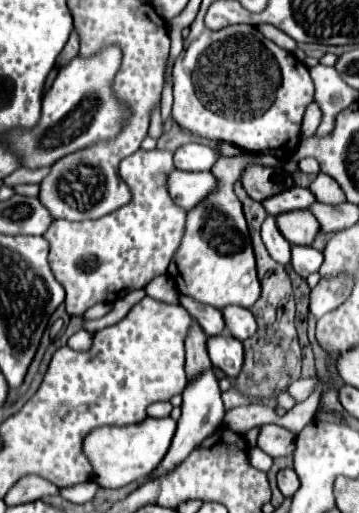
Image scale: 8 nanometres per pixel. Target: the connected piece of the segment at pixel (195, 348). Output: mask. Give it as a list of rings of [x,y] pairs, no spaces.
[[[195,322],[185,348],[187,348],[187,362],[185,362],[185,372],[187,372],[187,380],[191,382],[191,378],[195,378],[195,374],[199,374],[199,370],[207,370],[207,366],[211,366],[209,356],[207,356],[207,336],[203,334],[201,326]]]

